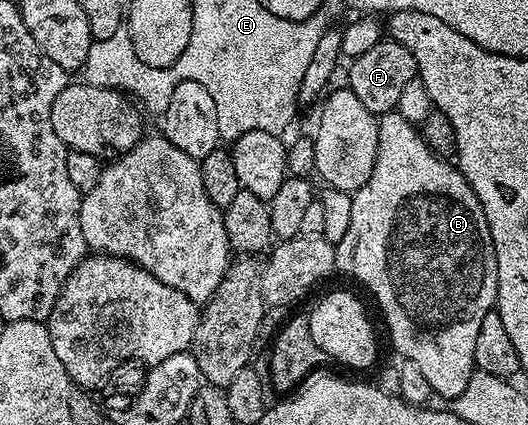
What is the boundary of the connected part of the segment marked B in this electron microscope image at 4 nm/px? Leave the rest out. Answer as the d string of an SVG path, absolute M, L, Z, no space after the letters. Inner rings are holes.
M398 112L379 114L377 157L374 159L373 171L366 183L352 193L352 206L350 207L350 228L346 235L336 244L336 269L339 272L349 273L360 285L365 285L372 292L384 321L388 324L388 337L392 345L401 354L403 360L415 363L426 383L430 383L433 394L437 398L451 399L457 397L465 390L466 383L472 377L476 360L474 359L474 342L478 339L478 327L482 318L493 312L498 291L498 263L494 255L494 243L490 239L490 227L486 223L486 211L482 211L482 203L478 203L478 195L466 183L459 168L451 160L440 157L422 139L419 128L412 125Z

